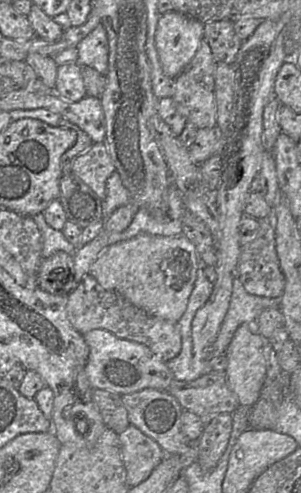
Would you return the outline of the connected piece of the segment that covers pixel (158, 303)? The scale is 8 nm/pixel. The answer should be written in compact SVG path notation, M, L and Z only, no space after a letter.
M141 233L104 248L89 273L104 289L120 294L148 314L178 323L186 311L200 266L195 245L184 235Z

